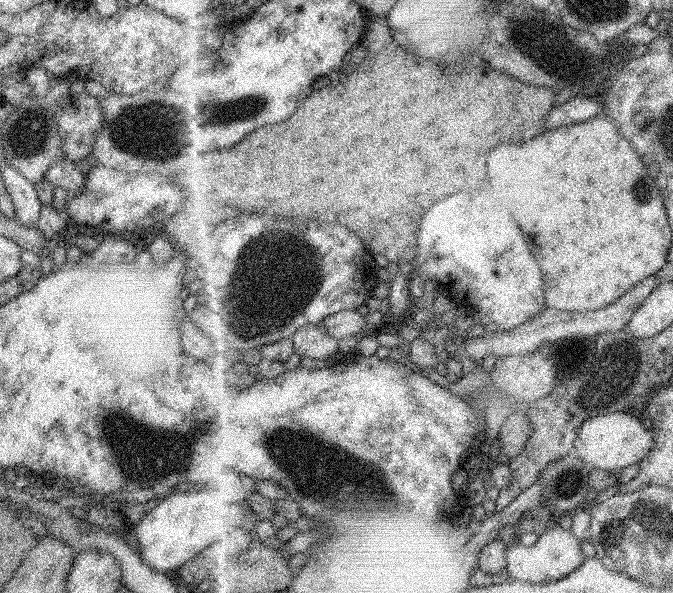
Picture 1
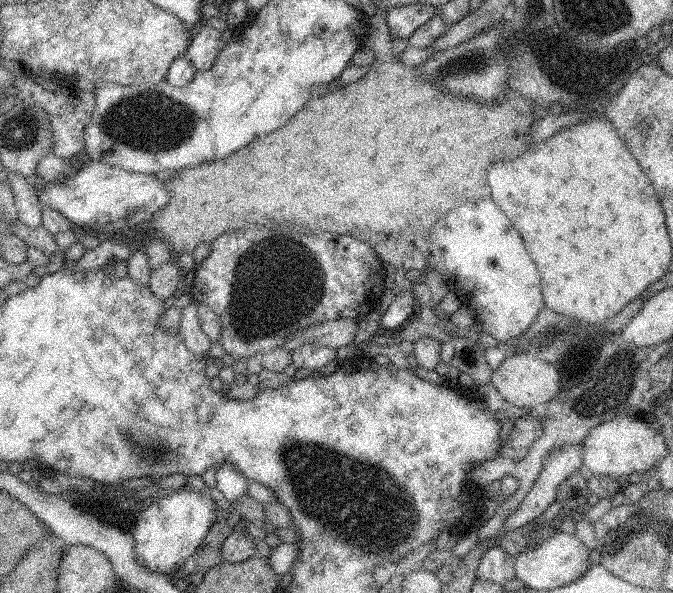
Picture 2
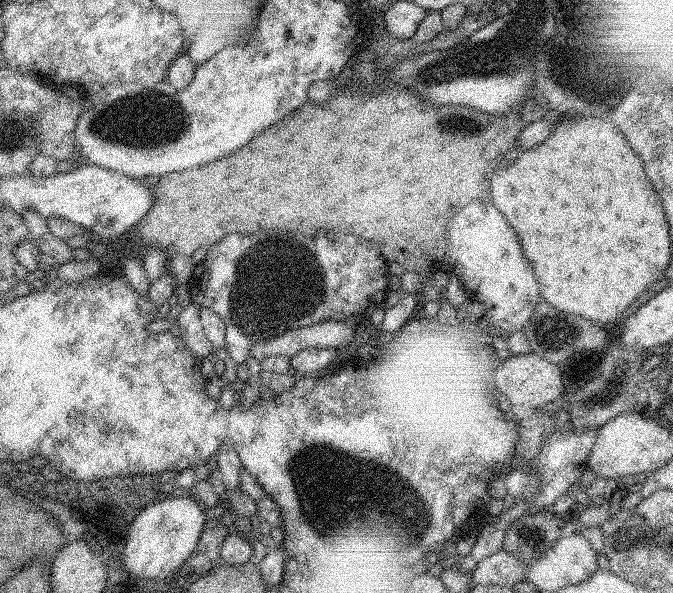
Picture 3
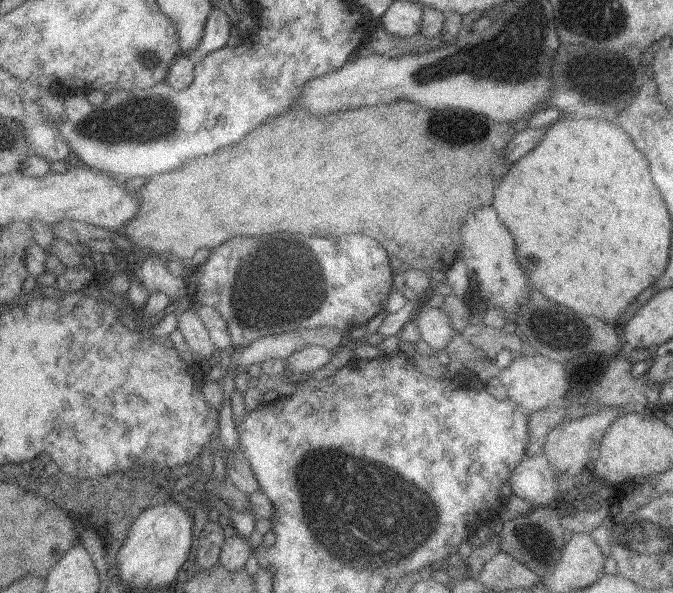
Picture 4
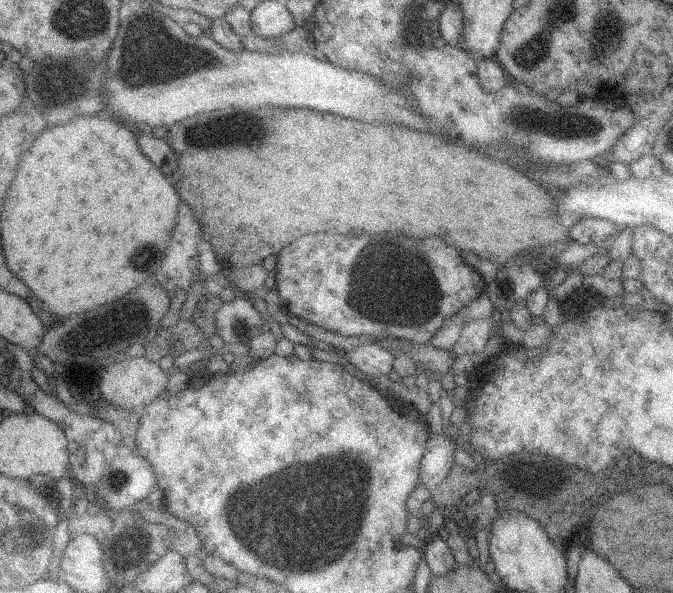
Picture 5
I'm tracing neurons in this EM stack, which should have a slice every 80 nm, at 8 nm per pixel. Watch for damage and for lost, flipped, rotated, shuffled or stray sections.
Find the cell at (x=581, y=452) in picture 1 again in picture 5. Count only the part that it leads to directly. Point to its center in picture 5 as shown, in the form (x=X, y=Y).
(x=28, y=445)

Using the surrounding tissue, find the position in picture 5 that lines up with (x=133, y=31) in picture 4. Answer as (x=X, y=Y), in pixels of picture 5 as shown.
(x=539, y=31)

